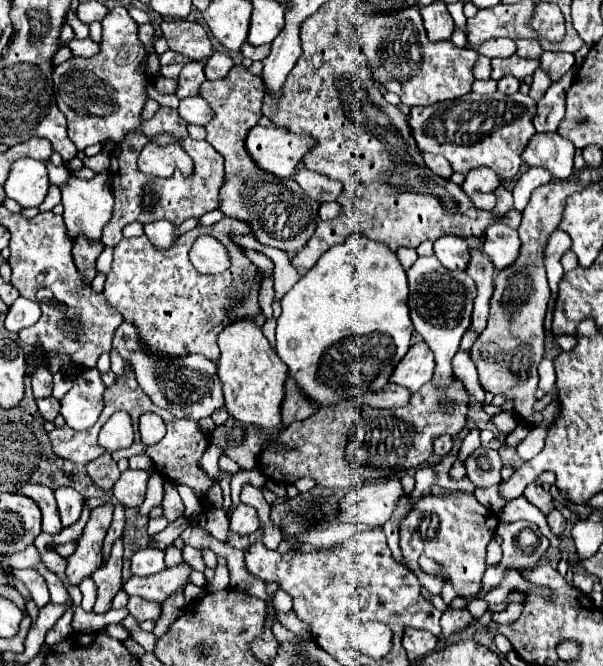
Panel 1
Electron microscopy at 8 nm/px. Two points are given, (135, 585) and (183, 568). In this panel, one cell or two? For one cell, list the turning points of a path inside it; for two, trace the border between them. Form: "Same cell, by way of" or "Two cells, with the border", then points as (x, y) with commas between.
Same cell, by way of (159, 582)

